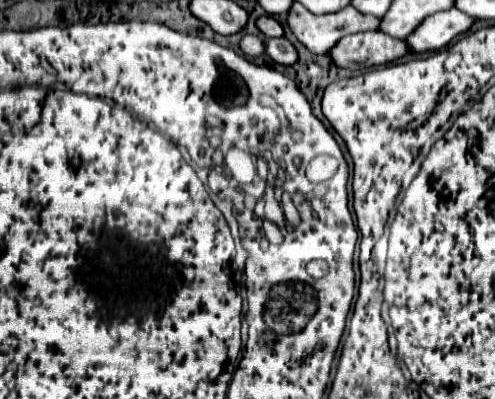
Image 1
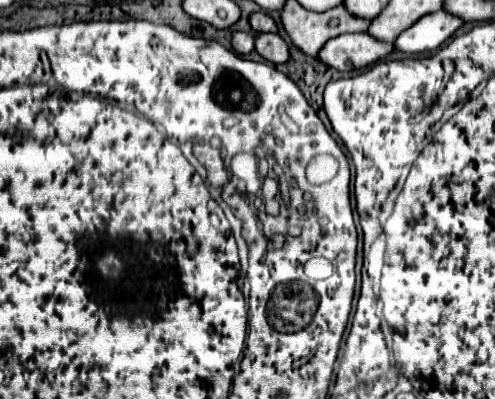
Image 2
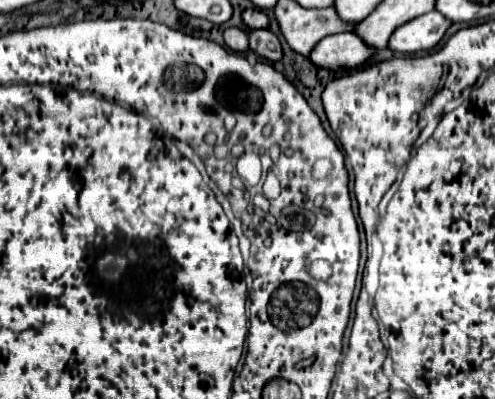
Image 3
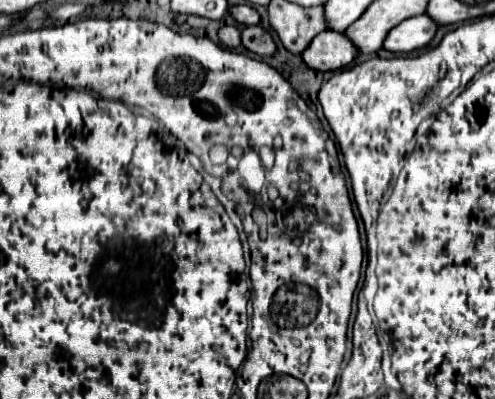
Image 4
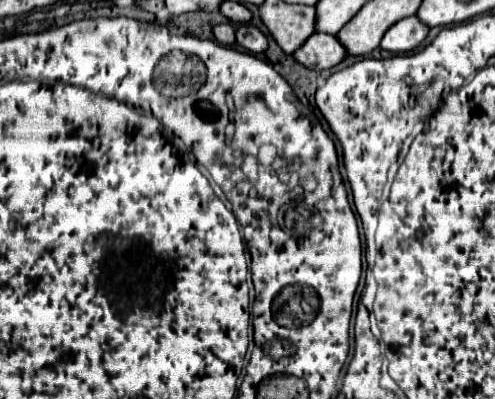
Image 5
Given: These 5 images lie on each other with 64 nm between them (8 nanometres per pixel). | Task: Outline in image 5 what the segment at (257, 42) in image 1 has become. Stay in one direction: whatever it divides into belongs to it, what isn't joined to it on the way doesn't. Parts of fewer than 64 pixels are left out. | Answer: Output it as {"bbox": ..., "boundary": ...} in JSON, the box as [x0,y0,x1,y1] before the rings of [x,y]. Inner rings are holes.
{"bbox":[214,24,236,46],"boundary":[[[218,24],[218,26],[214,26],[214,36],[216,36],[216,40],[220,44],[226,44],[226,46],[236,42],[236,38],[234,38],[234,26],[232,24]]]}

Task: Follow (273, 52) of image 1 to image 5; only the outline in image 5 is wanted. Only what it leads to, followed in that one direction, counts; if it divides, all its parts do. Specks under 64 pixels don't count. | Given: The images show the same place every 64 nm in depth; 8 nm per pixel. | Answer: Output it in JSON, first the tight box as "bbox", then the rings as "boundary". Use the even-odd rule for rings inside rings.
{"bbox":[236,24,268,54],"boundary":[[[240,24],[236,28],[236,42],[254,54],[264,52],[268,48],[266,36],[256,26],[250,26],[250,24]]]}

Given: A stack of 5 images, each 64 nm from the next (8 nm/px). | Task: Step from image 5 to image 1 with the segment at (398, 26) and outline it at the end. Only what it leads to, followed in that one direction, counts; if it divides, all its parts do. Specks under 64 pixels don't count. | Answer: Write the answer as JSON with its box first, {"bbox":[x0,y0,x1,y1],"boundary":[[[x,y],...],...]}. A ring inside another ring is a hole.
{"bbox":[404,8,474,52],"boundary":[[[452,8],[448,12],[438,12],[436,16],[428,16],[412,36],[404,38],[410,52],[430,52],[440,50],[442,46],[450,44],[458,34],[466,32],[472,26],[474,18],[466,16],[464,12]]]}

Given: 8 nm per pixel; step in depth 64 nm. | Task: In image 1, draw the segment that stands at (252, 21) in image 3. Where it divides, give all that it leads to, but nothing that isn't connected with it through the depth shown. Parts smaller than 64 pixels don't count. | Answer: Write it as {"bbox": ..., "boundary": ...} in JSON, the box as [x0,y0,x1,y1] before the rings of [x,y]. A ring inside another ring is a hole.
{"bbox":[256,16,284,36],"boundary":[[[260,16],[260,18],[256,20],[256,28],[258,28],[264,36],[282,36],[282,34],[284,34],[280,22],[276,22],[272,16]]]}

